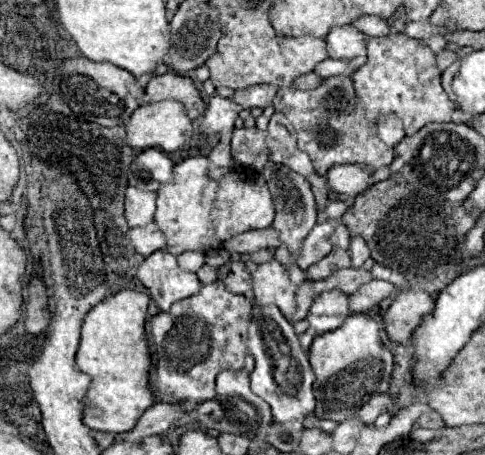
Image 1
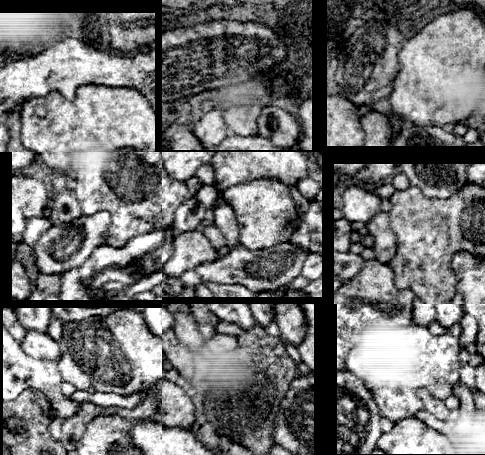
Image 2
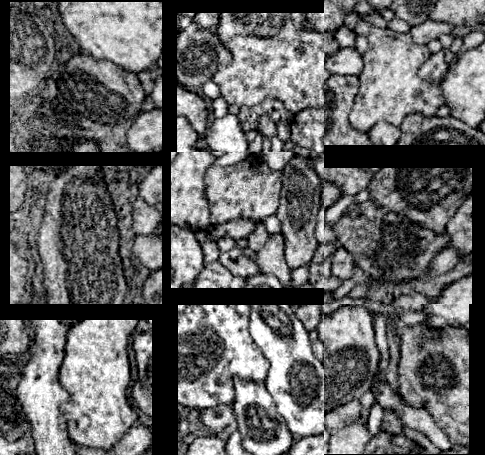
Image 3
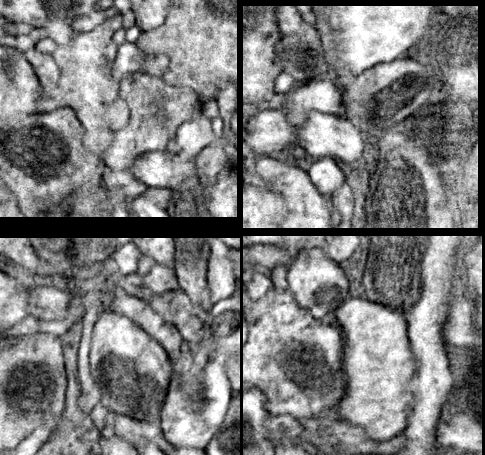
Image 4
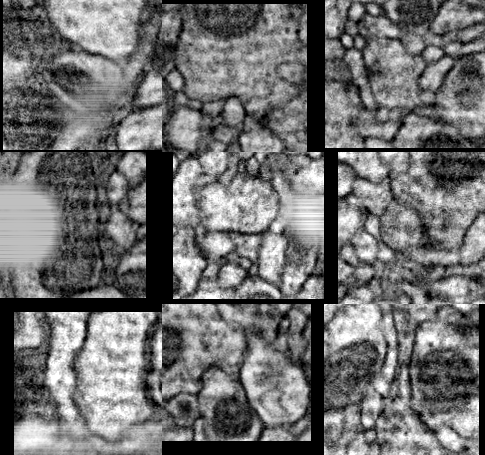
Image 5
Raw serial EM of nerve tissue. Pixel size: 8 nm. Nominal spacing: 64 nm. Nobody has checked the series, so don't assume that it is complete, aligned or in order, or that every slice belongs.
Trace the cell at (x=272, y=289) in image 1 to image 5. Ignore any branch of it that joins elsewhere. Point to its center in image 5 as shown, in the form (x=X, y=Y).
(x=271, y=256)

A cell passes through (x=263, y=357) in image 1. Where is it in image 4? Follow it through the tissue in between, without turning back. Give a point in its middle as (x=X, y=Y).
(x=196, y=400)

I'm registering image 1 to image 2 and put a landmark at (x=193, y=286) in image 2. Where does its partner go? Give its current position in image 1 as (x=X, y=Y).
(x=304, y=281)

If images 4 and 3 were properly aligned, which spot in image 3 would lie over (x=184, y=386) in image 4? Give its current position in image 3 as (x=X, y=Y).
(x=312, y=377)

